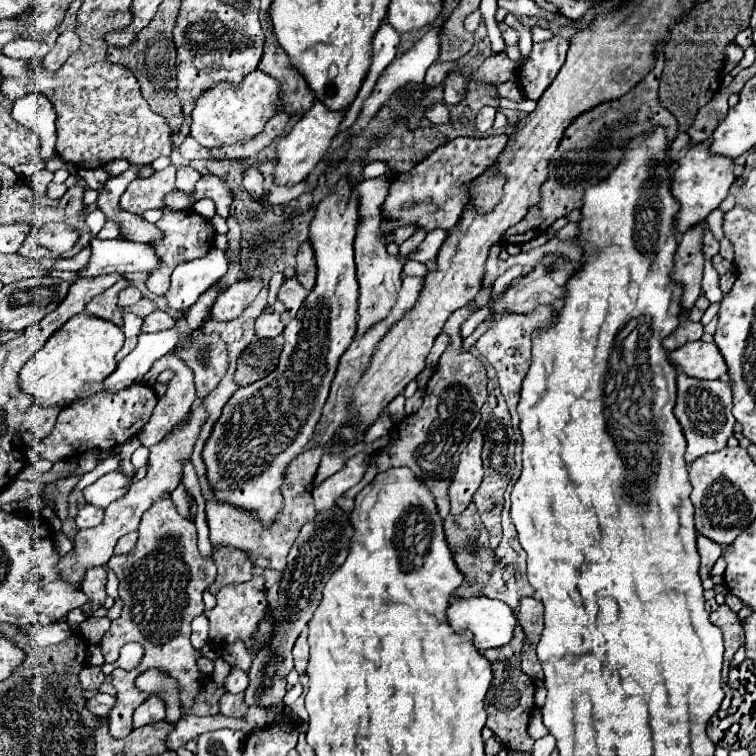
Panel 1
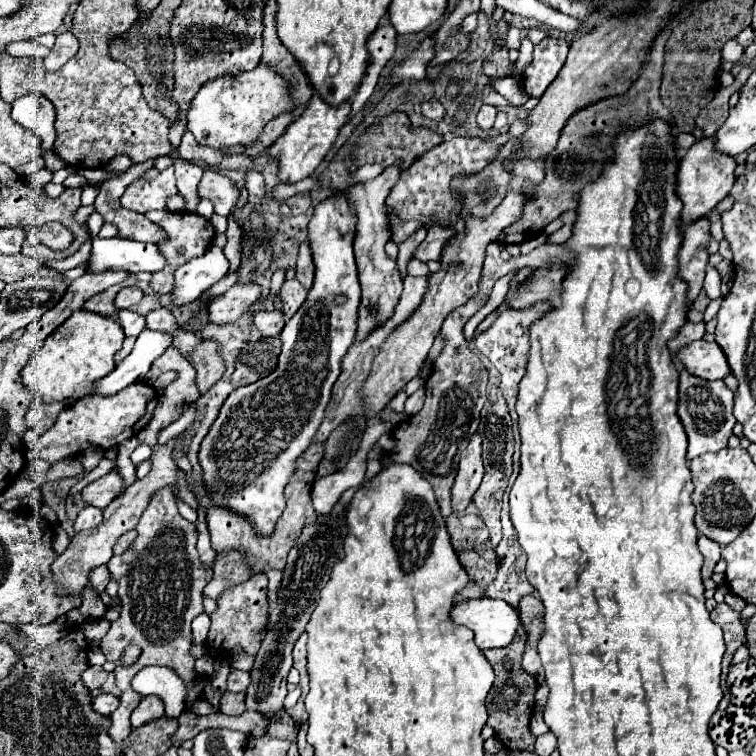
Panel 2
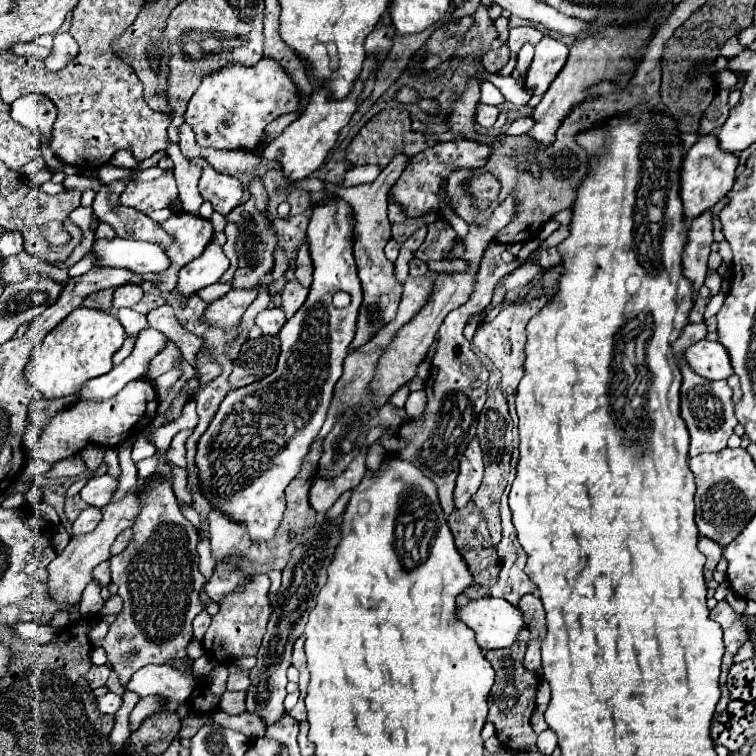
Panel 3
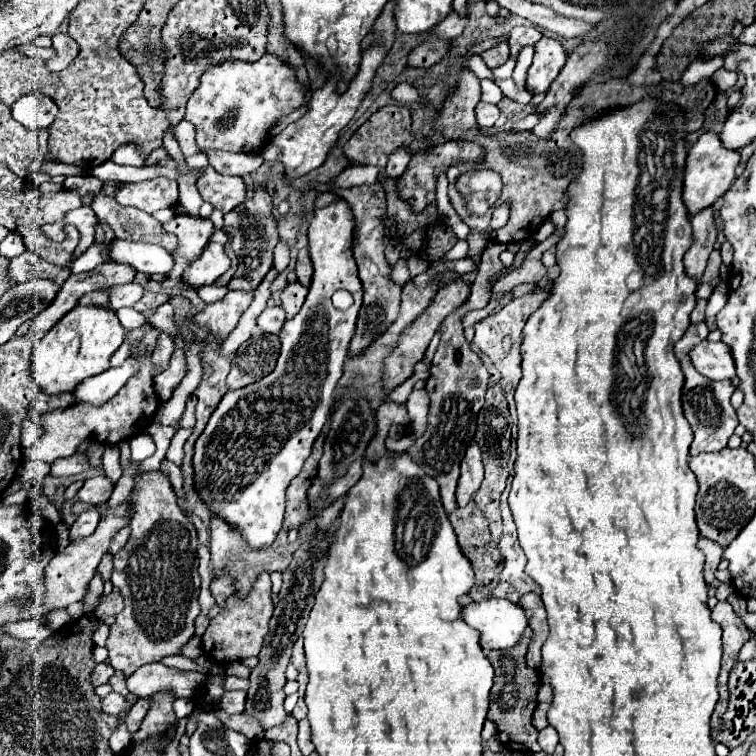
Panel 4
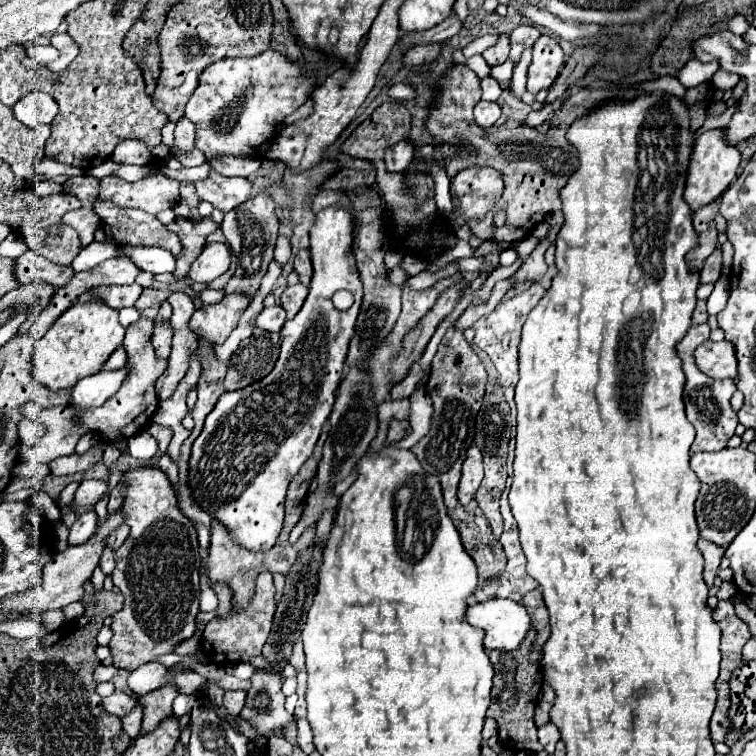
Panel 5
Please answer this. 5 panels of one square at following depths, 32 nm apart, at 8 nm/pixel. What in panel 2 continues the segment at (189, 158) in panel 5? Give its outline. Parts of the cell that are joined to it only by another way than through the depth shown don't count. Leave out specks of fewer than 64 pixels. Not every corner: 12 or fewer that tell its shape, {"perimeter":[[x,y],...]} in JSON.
{"perimeter":[[210,168],[198,184],[200,198],[228,216],[240,198],[228,176]]}

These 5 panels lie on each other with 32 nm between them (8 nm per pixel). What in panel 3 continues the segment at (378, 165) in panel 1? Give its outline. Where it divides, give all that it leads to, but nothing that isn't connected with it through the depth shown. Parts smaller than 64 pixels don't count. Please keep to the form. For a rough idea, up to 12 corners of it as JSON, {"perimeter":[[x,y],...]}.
{"perimeter":[[355,166],[343,178],[343,187],[372,183],[382,169]]}

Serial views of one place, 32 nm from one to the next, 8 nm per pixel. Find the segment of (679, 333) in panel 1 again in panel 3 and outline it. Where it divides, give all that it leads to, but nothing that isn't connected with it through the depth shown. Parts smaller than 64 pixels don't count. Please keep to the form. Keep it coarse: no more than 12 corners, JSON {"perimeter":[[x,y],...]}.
{"perimeter":[[688,324],[672,344],[684,376],[680,412],[690,456],[726,448],[738,420],[732,388],[694,374],[684,350],[704,340]]}

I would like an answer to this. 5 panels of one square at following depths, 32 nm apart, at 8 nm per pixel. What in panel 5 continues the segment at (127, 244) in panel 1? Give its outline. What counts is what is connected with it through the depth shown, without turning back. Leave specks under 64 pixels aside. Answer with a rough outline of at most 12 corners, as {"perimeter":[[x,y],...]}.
{"perimeter":[[120,246],[140,270],[174,272],[176,256],[150,246]]}

